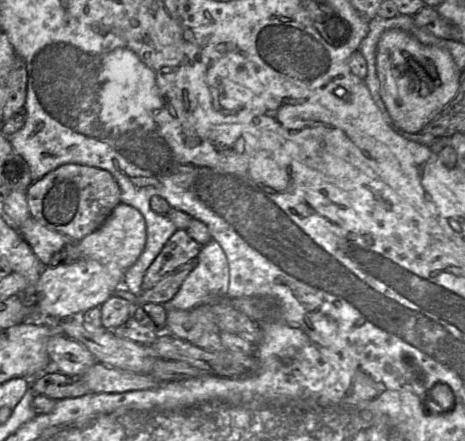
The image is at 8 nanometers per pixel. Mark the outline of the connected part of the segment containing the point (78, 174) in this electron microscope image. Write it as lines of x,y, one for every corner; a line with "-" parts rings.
65,164
50,171
31,184
26,196
33,219
75,241
95,232
121,203
119,185
108,171
79,164

